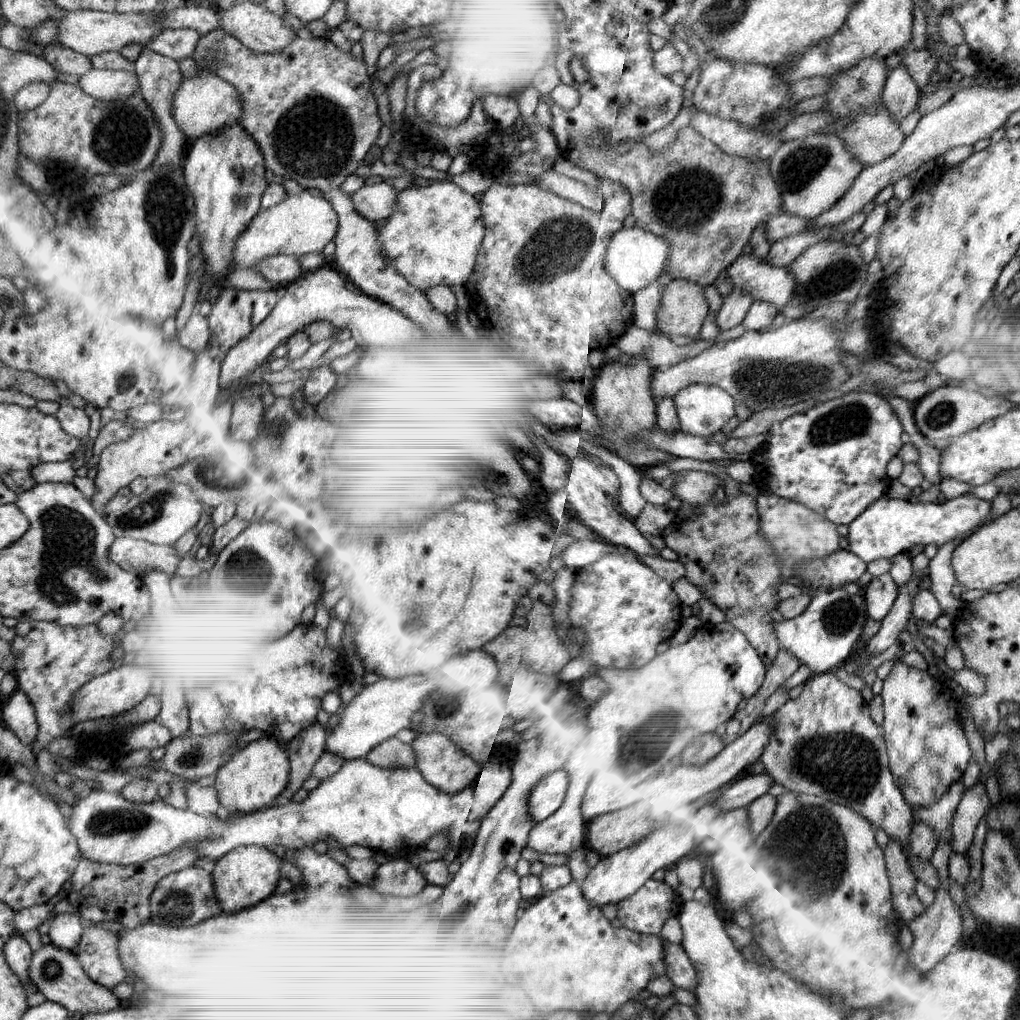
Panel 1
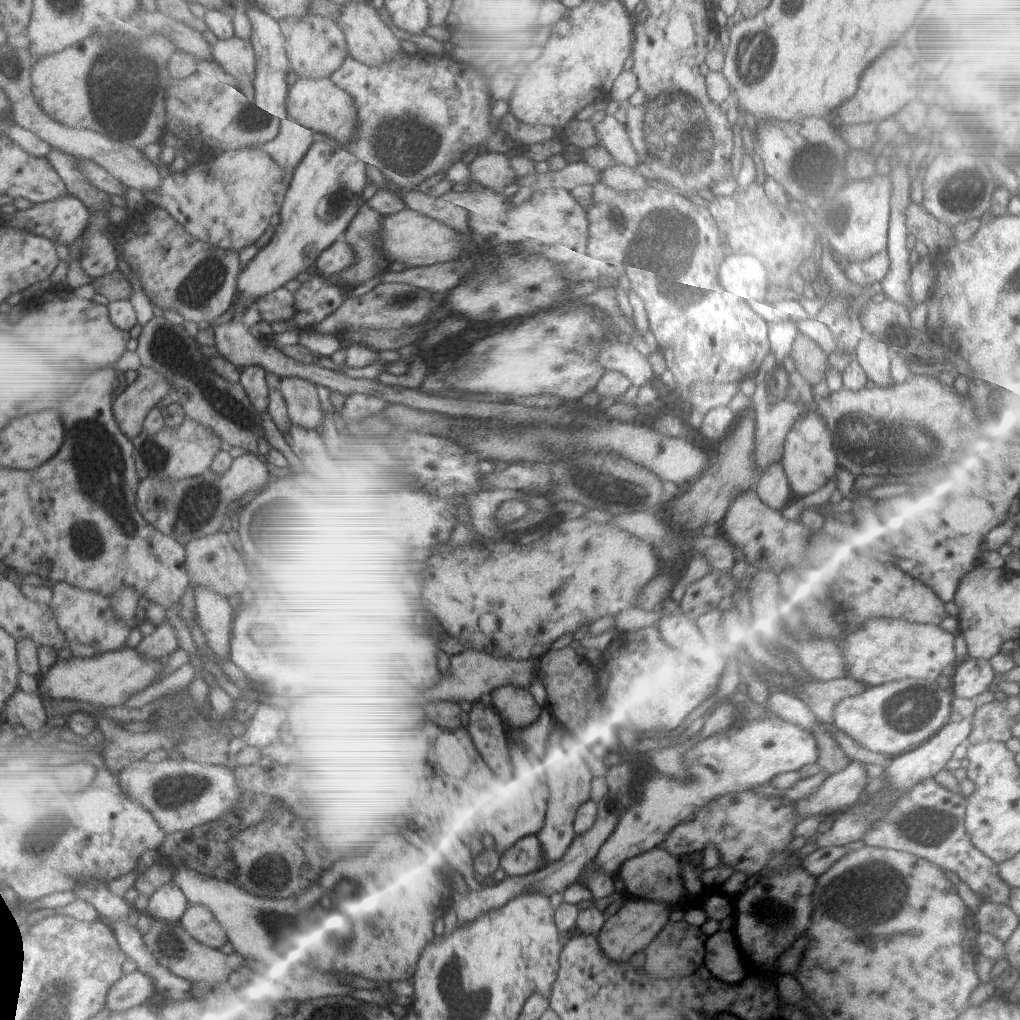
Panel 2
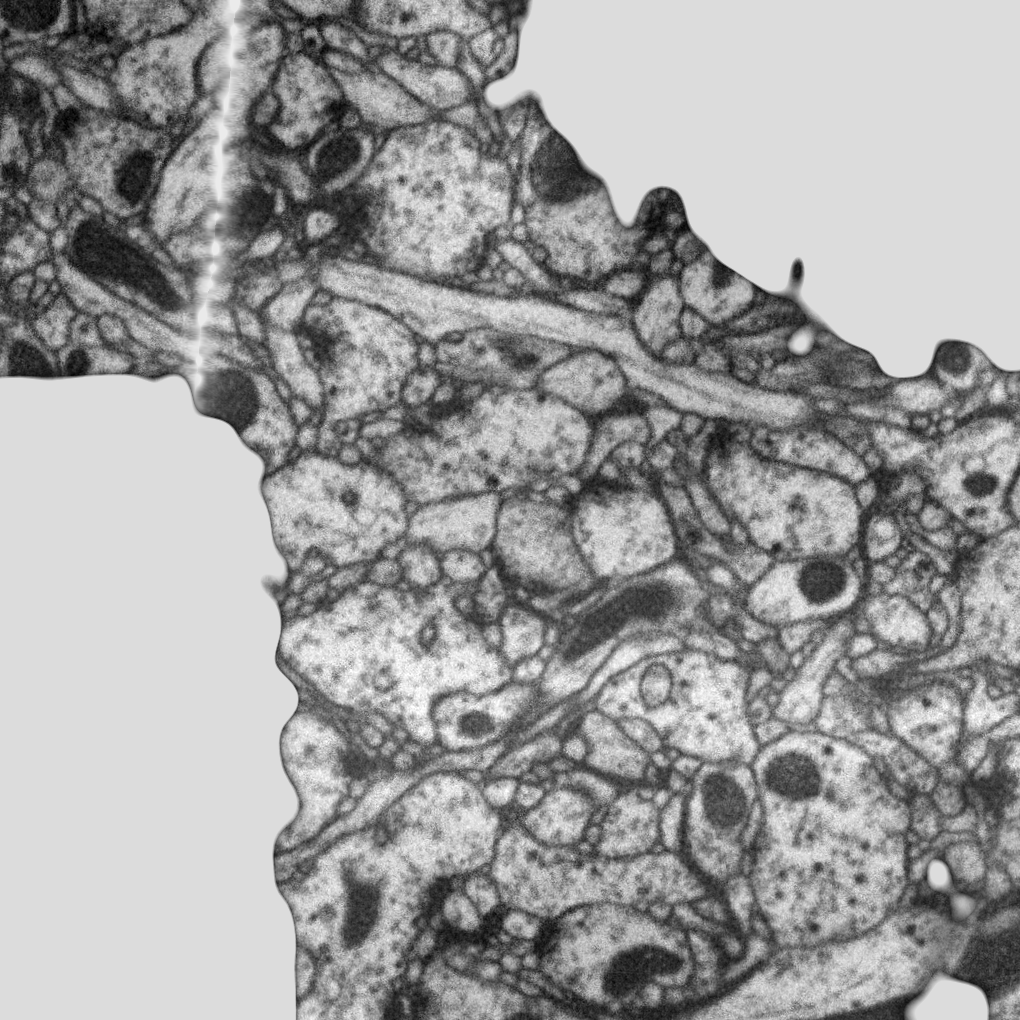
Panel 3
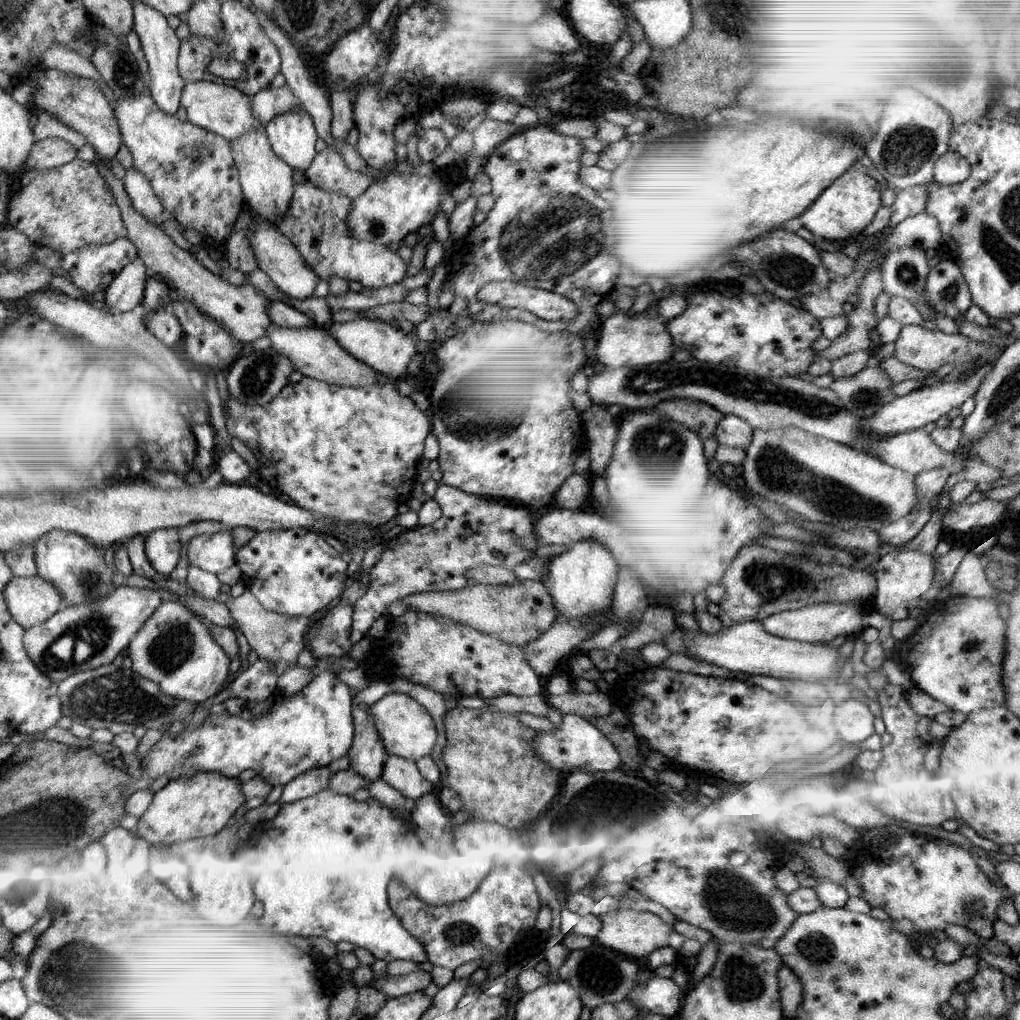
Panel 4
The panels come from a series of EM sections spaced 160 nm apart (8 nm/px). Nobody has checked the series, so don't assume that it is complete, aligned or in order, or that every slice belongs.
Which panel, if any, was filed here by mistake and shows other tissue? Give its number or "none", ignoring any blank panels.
none

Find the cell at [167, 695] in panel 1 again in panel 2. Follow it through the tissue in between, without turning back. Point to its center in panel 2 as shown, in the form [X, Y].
[216, 615]

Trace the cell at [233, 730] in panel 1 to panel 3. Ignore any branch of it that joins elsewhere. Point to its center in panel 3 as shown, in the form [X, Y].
[303, 507]

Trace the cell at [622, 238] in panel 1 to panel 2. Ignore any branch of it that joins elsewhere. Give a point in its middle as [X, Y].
[744, 278]

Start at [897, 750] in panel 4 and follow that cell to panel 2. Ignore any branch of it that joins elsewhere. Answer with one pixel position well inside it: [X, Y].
[991, 721]

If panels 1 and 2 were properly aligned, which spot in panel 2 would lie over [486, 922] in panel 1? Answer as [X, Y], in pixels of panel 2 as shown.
[527, 945]

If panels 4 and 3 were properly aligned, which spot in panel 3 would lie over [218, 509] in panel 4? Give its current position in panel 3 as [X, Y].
[292, 274]

